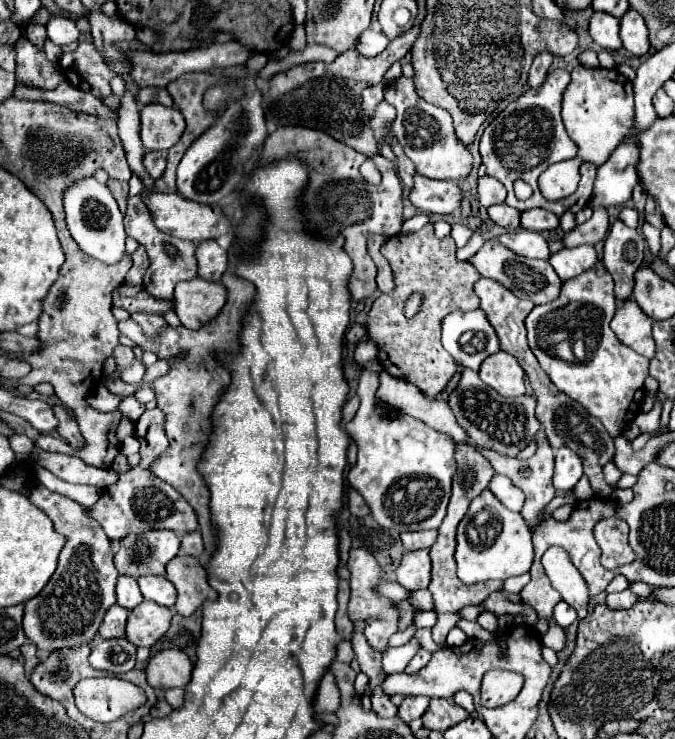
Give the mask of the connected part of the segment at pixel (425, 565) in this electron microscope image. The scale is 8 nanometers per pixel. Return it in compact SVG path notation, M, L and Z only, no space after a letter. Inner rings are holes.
M419 549L403 555L401 565L395 571L395 579L403 585L409 593L427 589L431 583L431 559L429 549Z

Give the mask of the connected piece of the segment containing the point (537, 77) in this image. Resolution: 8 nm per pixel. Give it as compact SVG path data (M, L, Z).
M547 51L541 53L539 57L535 57L535 61L529 69L529 81L527 81L531 87L537 87L537 85L541 85L541 81L545 81L545 73L549 71L551 61L553 61L553 55Z

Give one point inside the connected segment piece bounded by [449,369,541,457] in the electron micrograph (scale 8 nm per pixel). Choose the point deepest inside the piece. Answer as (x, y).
(505, 425)

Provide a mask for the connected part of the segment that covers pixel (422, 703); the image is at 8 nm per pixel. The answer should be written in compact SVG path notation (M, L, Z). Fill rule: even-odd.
M405 697L403 703L399 705L399 717L405 723L409 723L413 719L419 719L427 711L429 701L431 701L429 697Z

